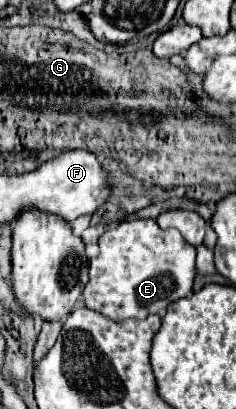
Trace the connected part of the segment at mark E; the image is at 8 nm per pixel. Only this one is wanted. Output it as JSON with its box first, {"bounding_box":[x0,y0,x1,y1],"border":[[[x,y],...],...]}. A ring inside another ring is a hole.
{"bounding_box":[83,219,195,323],"border":[[[153,219],[123,221],[107,229],[99,237],[99,257],[89,265],[89,283],[83,291],[83,301],[87,309],[105,315],[113,323],[123,323],[127,319],[147,319],[147,315],[163,317],[169,303],[187,297],[191,293],[195,279],[195,249],[185,243],[179,231],[161,231]]]}

